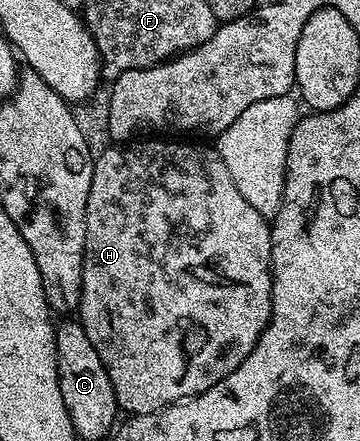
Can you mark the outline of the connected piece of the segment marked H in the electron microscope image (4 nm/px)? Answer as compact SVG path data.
M151 136L148 138L151 138L148 142L132 140L122 144L108 145L108 150L100 158L98 155L94 159L93 184L89 188L89 200L87 201L87 227L85 228L81 296L79 297L79 308L77 311L77 321L85 328L85 336L89 336L93 348L97 348L97 356L101 356L101 364L105 368L105 372L109 372L109 380L113 384L113 392L115 393L115 399L119 402L120 411L126 412L131 416L148 414L154 410L172 406L174 402L181 402L185 398L196 398L201 392L213 388L213 384L217 384L217 380L229 376L229 372L233 372L233 368L237 368L241 364L241 360L245 360L245 356L249 356L249 352L253 352L261 332L265 329L267 323L271 321L271 226L268 219L264 218L261 212L257 212L257 208L253 208L253 204L249 204L249 200L245 200L245 196L241 196L241 192L237 192L237 184L233 184L233 176L229 176L229 168L225 168L225 160L221 160L219 151L214 145L194 146L193 143L187 142L191 140L158 142L155 139L158 137Z

